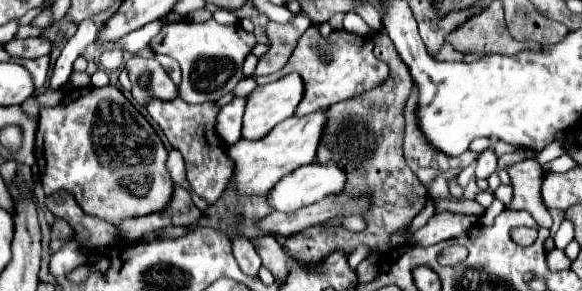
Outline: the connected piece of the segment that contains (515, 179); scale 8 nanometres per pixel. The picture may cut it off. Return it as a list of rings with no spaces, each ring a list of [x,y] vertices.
[[[522,160],[516,164],[510,164],[508,174],[512,178],[512,188],[514,188],[514,198],[512,204],[506,208],[516,208],[516,210],[530,210],[538,226],[552,226],[552,216],[548,208],[542,204],[540,198],[540,186],[542,186],[542,166],[534,160]]]

